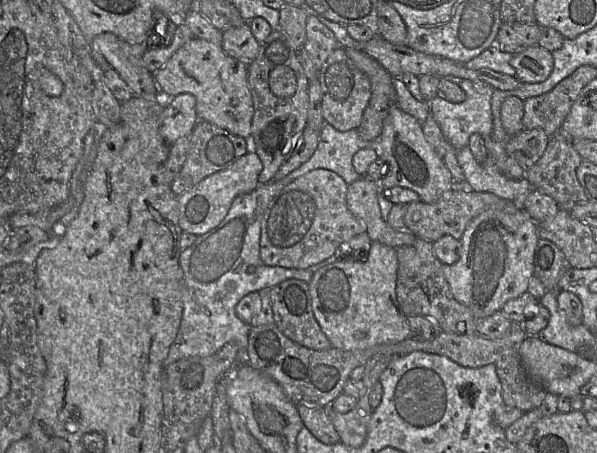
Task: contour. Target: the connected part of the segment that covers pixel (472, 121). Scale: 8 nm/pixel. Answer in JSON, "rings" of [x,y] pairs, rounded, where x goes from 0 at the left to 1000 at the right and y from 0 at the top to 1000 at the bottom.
{"rings":[[[759,166],[745,168],[750,179],[765,185],[781,208],[781,219],[772,227],[757,227],[740,210],[734,208],[719,223],[720,249],[735,274],[737,285],[747,309],[765,331],[786,325],[786,305],[791,296],[802,296],[816,331],[817,342],[846,391],[869,397],[879,391],[879,375],[868,360],[853,347],[846,331],[846,311],[838,311],[832,302],[822,247],[822,210],[826,194],[814,205],[801,205],[792,194],[792,181],[784,174],[769,172]]]}

